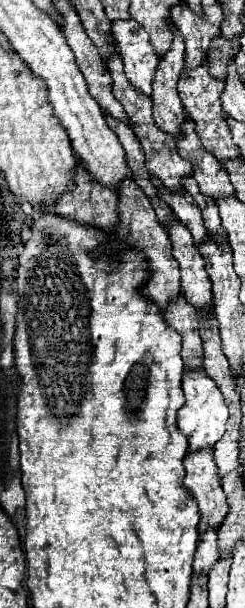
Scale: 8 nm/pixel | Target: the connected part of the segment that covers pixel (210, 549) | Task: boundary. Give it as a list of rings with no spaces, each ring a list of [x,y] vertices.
[[[208,531],[196,549],[196,557],[194,557],[194,573],[196,575],[208,575],[214,561],[218,561],[218,547],[216,547],[216,533]]]

